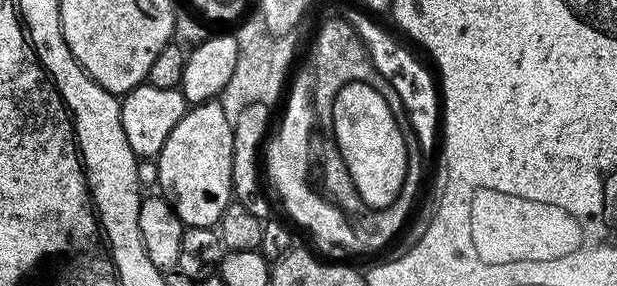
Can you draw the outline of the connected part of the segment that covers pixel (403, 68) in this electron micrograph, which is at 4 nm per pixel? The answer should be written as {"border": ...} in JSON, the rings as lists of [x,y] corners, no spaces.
{"border":[[[368,21],[360,29],[360,37],[368,46],[368,53],[374,67],[378,68],[384,79],[393,84],[394,91],[402,98],[406,106],[407,114],[410,115],[411,126],[415,129],[415,140],[420,143],[423,150],[428,151],[434,143],[434,135],[438,133],[440,123],[440,93],[433,75],[404,47],[396,43],[384,30],[376,24]]]}

